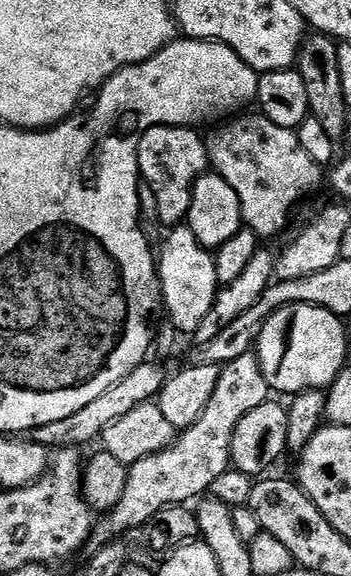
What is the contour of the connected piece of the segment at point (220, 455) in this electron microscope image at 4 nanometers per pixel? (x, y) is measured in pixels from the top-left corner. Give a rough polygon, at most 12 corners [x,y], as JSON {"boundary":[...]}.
{"boundary":[[252,352],[220,366],[199,419],[128,466],[94,546],[188,506],[230,469],[271,390]]}

